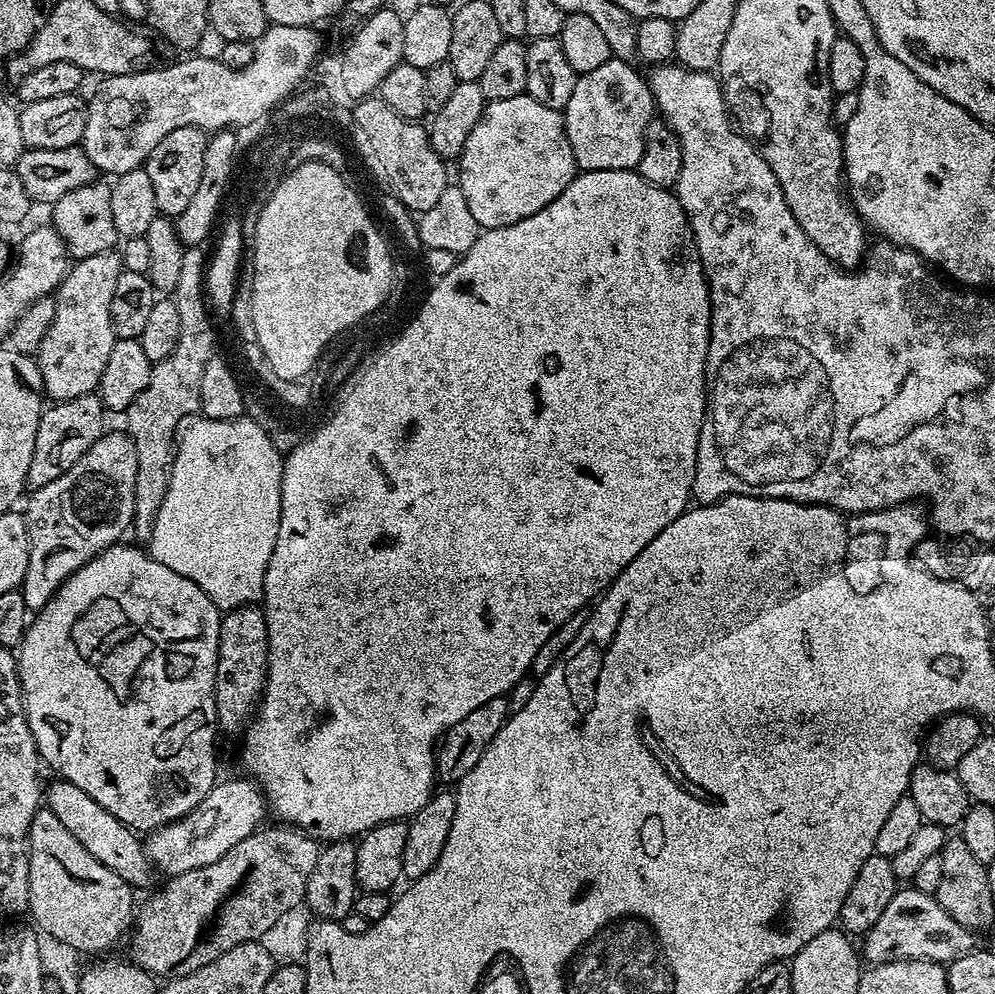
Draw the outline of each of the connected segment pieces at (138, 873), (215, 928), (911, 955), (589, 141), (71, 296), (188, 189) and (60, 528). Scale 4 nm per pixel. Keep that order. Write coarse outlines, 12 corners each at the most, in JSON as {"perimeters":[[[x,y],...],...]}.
{"perimeters":[[[59,778],[46,807],[133,889],[151,889],[141,837]],[[261,827],[165,879],[131,963],[193,972],[301,907],[321,845]],[[901,887],[869,932],[869,965],[951,962],[973,929]],[[626,60],[583,73],[562,109],[577,169],[632,170],[654,119]],[[119,251],[76,260],[34,354],[59,402],[99,389]],[[192,124],[154,146],[142,167],[159,215],[175,218],[202,182],[208,136]],[[103,436],[27,497],[22,591],[45,608],[125,539],[138,450]]]}

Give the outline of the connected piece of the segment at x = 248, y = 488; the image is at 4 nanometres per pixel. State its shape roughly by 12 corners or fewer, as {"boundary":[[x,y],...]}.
{"boundary":[[249,423],[178,436],[150,555],[263,601],[280,467]]}

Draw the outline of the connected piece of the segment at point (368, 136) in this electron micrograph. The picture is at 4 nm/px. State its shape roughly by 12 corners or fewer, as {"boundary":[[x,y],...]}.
{"boundary":[[356,101],[363,147],[409,211],[430,210],[449,165],[423,123]]}

